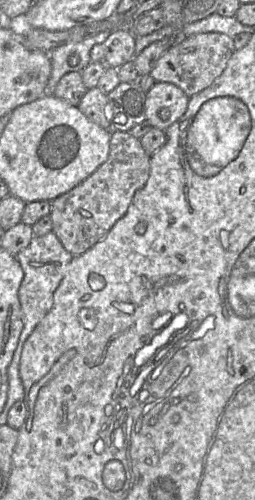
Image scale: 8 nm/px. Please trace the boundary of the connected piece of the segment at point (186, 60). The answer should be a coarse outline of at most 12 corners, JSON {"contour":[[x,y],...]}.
{"contour":[[181,38],[149,73],[189,97],[209,87],[235,51],[233,38]]}

